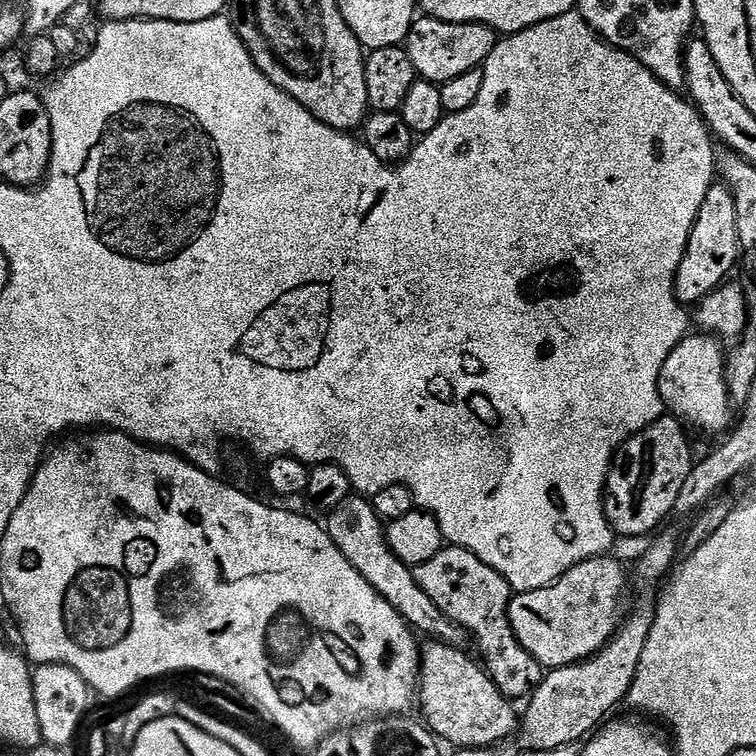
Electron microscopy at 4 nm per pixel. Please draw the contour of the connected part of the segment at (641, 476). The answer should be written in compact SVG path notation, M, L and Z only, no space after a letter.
M665 414L646 430L631 436L616 453L612 468L608 472L608 487L604 489L604 513L617 537L644 535L647 537L663 525L660 523L668 515L671 517L675 513L678 494L682 491L686 478L690 478L690 470L694 463L692 444L688 441L687 434L689 435L685 425L681 424L675 416Z

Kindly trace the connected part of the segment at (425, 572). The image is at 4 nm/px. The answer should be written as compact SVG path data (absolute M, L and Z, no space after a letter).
M455 546L440 549L430 562L415 565L416 581L422 590L458 627L468 631L469 637L476 640L476 648L480 651L479 659L498 690L509 698L527 698L535 688L543 682L546 670L519 644L518 638L511 628L508 617L508 604L511 602L514 589L506 582L498 570L486 566L482 558L478 558L470 550Z

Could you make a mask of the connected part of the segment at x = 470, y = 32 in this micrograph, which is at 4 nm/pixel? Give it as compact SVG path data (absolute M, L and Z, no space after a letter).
M421 15L412 24L406 47L410 62L414 62L417 77L441 85L450 82L450 78L466 74L466 70L481 67L485 58L494 50L497 39L498 34L485 24L459 24Z

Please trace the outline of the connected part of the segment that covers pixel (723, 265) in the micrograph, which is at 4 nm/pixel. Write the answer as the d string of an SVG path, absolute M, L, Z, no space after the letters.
M713 182L698 210L698 218L686 246L686 254L682 254L682 262L678 266L674 282L678 302L685 306L699 305L701 300L731 277L728 275L731 274L732 267L737 267L739 259L738 212L734 210L734 194L727 184Z

